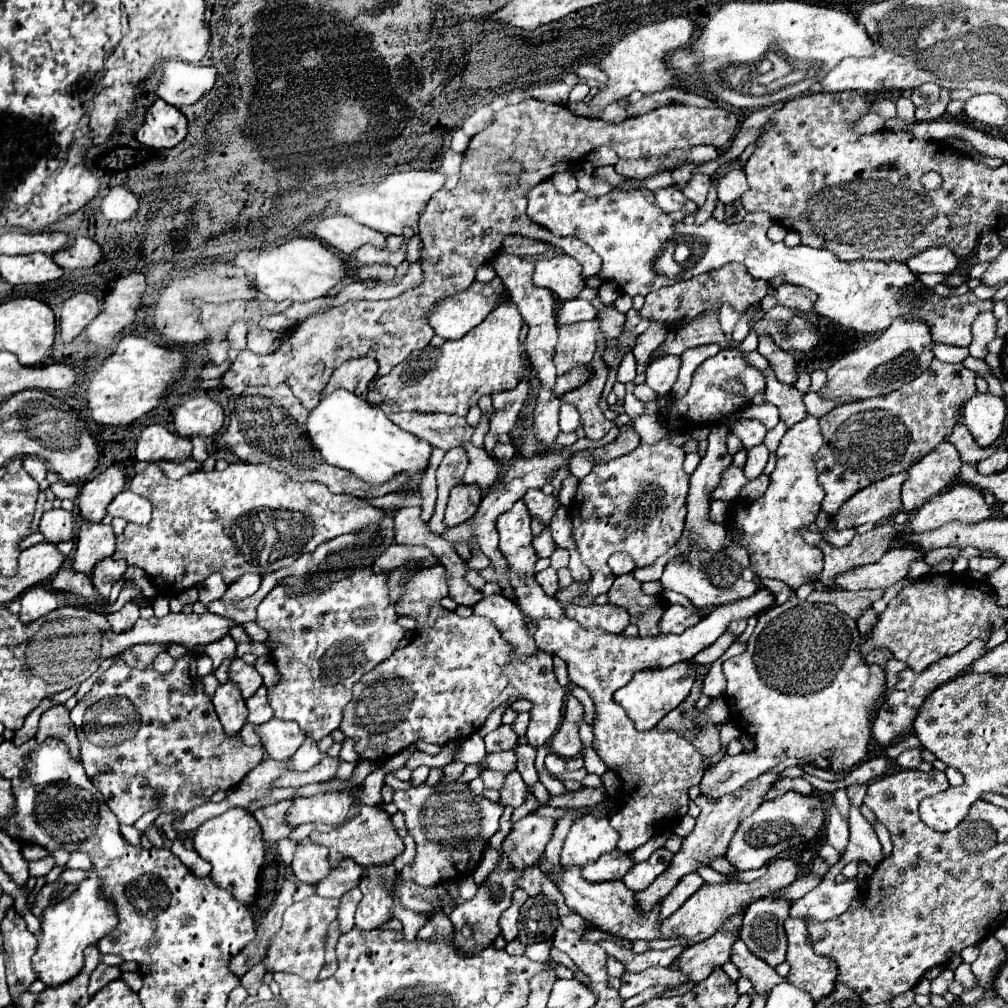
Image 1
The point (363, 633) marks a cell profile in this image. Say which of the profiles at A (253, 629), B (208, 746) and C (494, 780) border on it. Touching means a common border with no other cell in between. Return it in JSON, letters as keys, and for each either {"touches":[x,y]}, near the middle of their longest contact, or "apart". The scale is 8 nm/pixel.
{"A":{"touches":[263,629]},"B":"apart","C":"apart"}

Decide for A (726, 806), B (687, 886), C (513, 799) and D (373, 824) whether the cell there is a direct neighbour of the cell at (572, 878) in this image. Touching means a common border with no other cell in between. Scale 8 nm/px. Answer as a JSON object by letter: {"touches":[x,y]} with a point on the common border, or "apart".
{"A":{"touches":[640,906]},"B":{"touches":[659,911]},"C":"apart","D":"apart"}

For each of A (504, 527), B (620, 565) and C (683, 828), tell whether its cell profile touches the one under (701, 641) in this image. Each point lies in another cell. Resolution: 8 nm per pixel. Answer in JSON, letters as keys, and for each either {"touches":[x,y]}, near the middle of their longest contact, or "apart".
{"A":{"touches":[520,574]},"B":"apart","C":{"touches":[679,820]}}

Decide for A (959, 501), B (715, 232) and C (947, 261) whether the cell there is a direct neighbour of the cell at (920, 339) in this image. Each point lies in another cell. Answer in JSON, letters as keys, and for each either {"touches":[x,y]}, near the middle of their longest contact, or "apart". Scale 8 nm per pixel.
{"A":"apart","B":{"touches":[907,318]},"C":"apart"}

